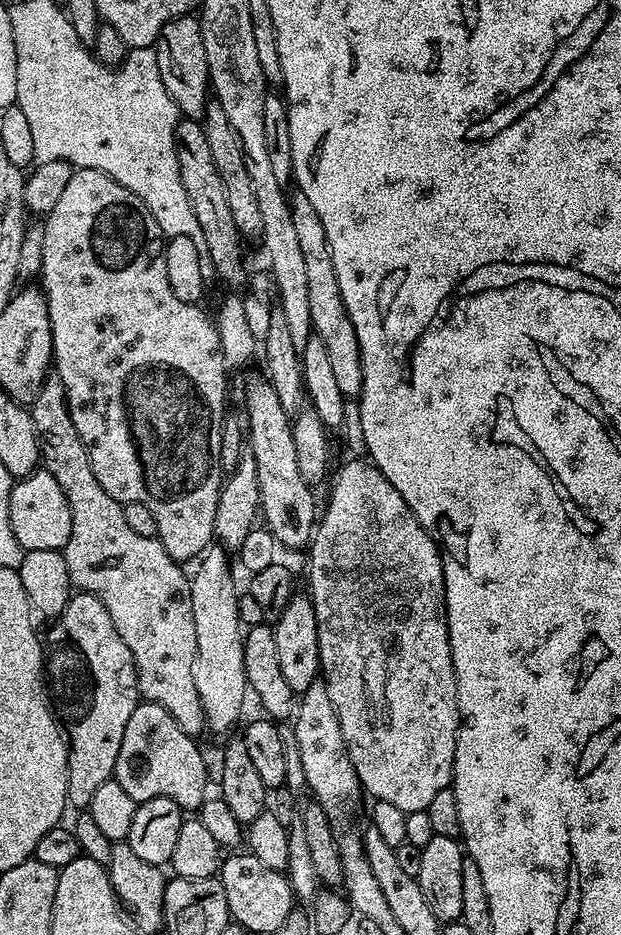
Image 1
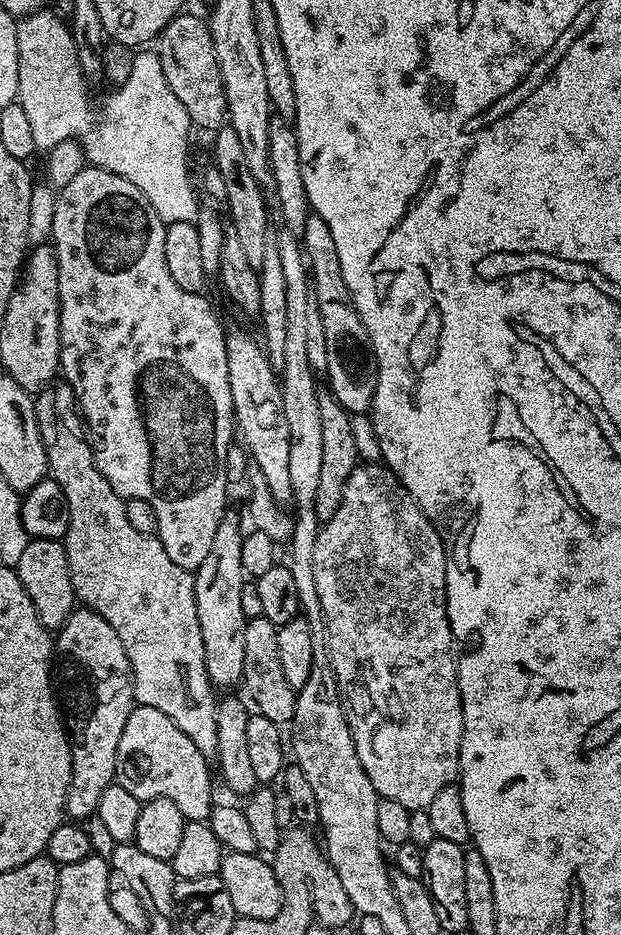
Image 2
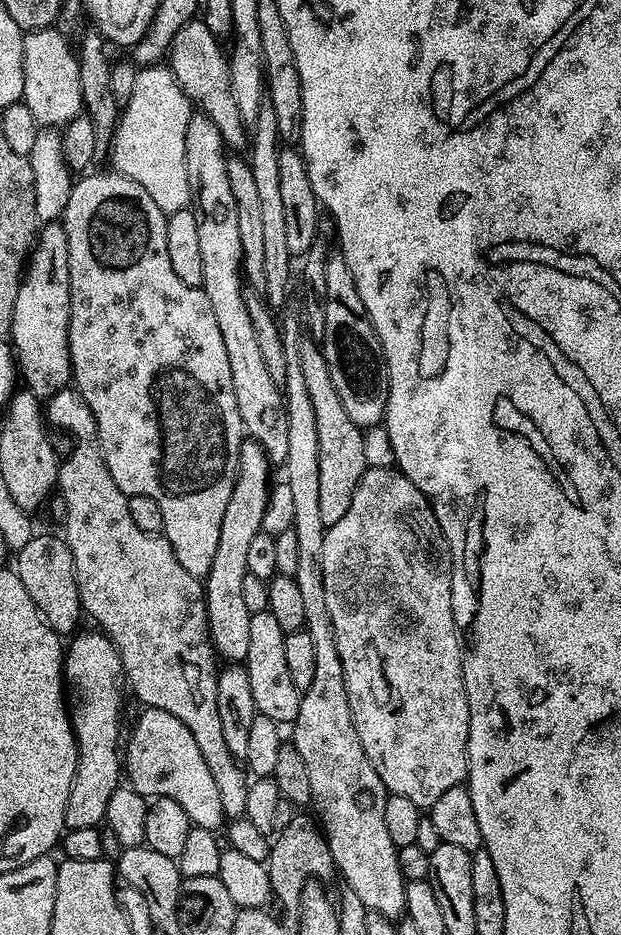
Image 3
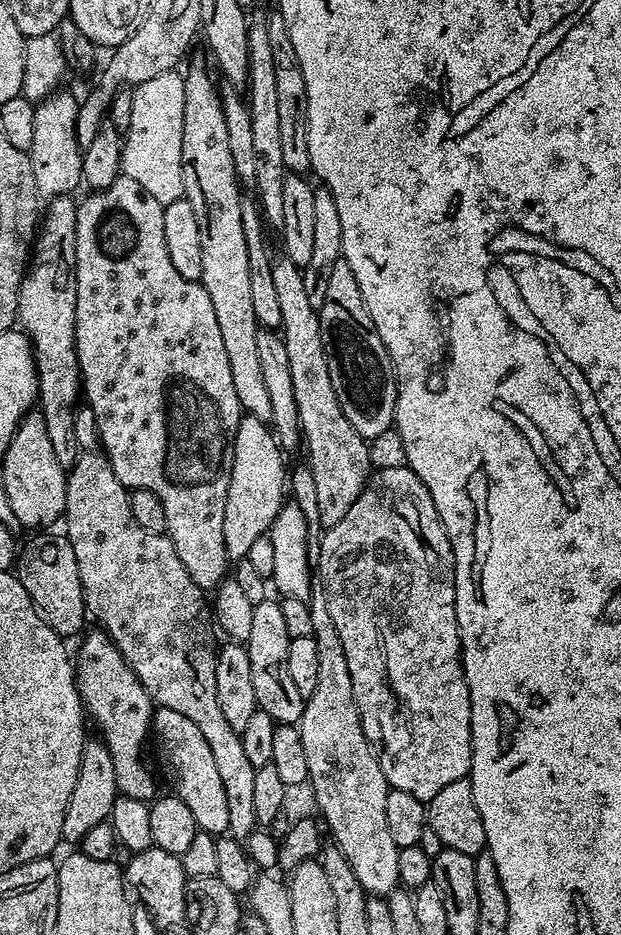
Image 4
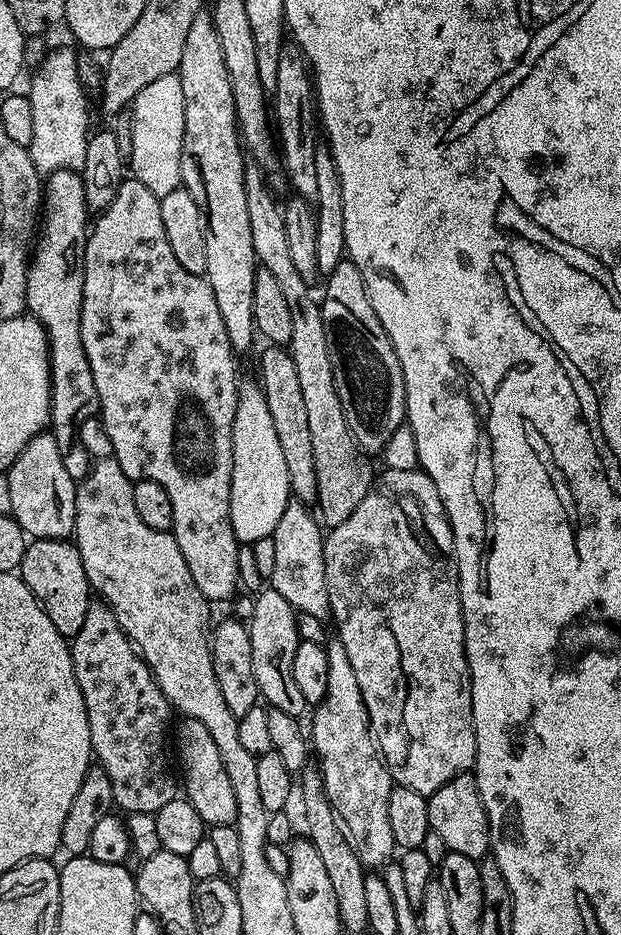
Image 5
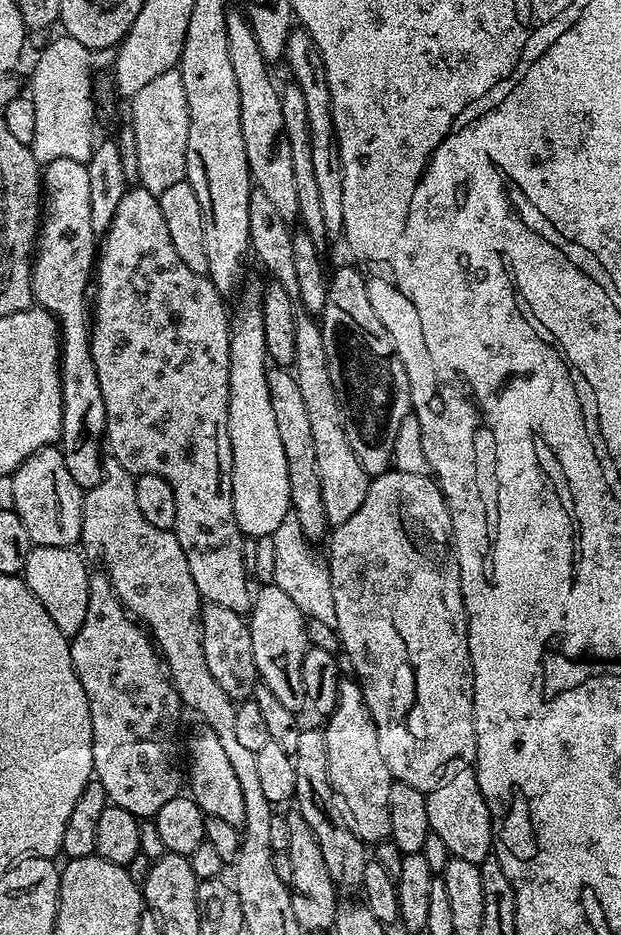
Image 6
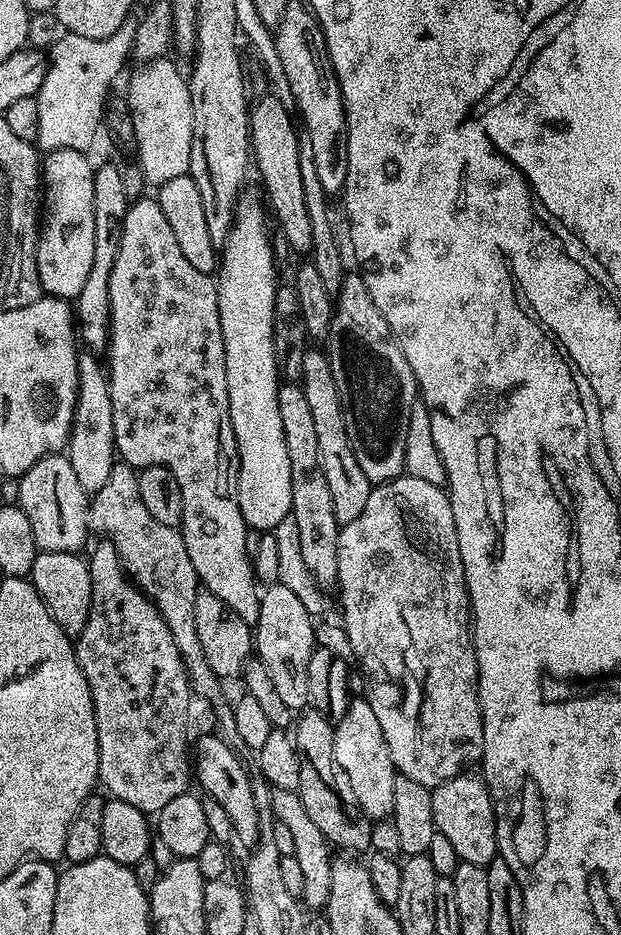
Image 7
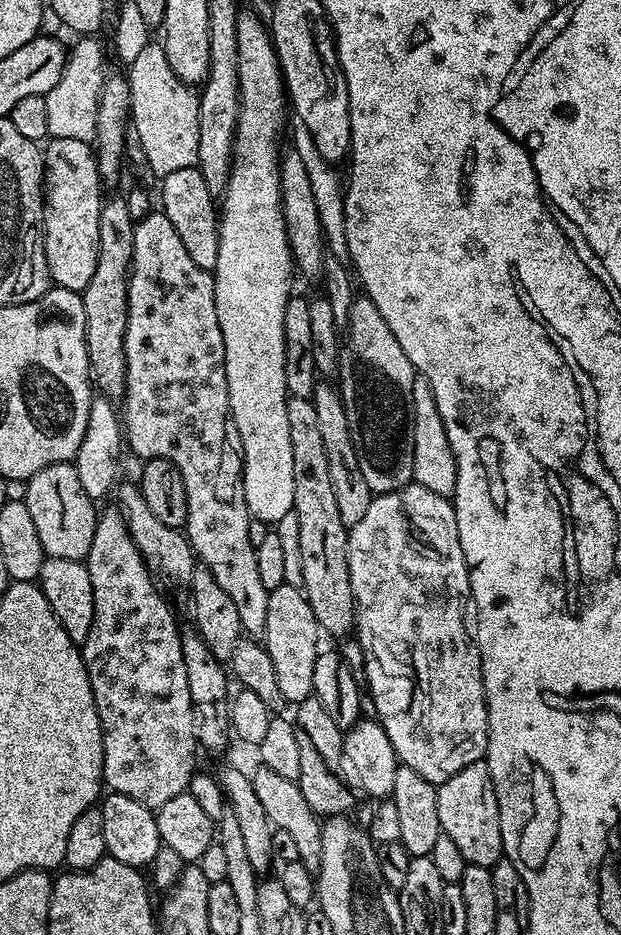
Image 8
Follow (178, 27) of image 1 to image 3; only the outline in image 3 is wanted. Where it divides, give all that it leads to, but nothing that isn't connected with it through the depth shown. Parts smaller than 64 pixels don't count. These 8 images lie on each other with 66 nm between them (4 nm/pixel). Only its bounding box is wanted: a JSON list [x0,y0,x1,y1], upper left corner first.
[167,18,250,150]

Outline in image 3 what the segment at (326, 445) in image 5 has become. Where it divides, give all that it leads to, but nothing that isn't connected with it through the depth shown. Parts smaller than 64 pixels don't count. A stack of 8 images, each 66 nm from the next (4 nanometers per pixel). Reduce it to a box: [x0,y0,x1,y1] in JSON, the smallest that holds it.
[302,356,369,529]

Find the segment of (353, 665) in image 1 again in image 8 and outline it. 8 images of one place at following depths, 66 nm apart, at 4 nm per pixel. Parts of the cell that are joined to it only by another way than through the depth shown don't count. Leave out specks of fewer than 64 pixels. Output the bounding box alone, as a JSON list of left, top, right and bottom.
[346,483,488,785]

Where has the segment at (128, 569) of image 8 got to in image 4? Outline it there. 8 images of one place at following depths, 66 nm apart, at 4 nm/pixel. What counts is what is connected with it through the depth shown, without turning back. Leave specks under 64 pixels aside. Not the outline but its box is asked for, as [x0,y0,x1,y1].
[74,631,158,802]

